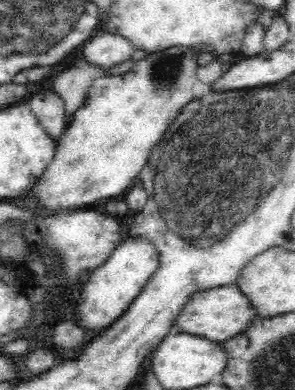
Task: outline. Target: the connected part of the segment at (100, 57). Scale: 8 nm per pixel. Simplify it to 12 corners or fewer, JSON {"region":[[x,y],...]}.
{"region":[[98,31],[82,43],[85,61],[105,68],[131,59],[131,43]]}

